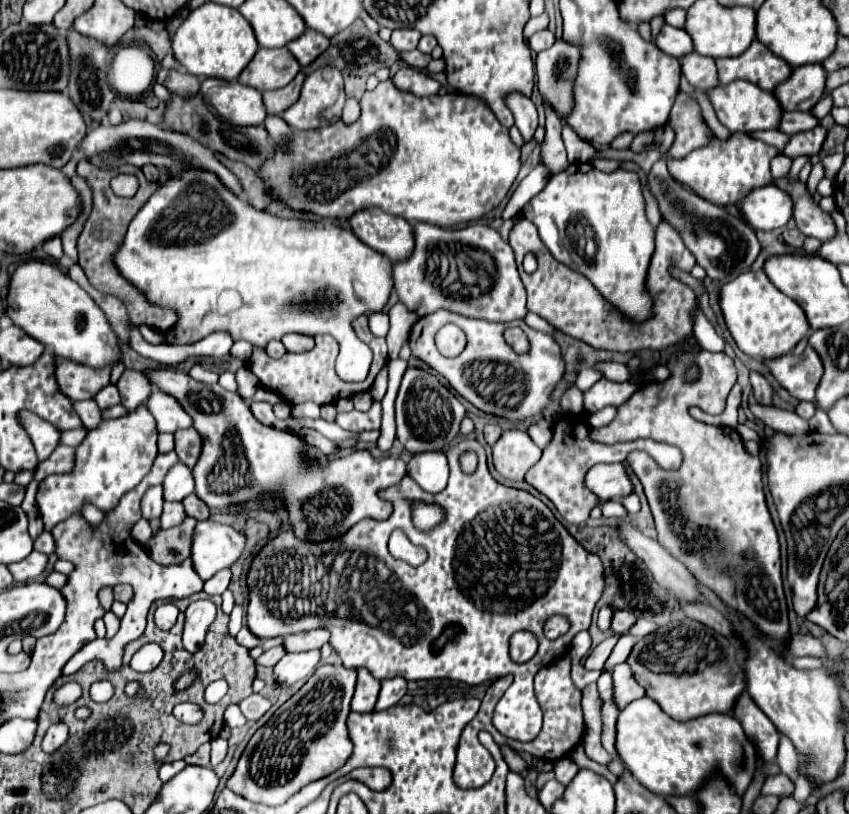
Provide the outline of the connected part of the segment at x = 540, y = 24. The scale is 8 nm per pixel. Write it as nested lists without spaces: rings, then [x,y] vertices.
[[[543,12],[541,16],[531,17],[531,20],[529,20],[527,26],[525,26],[525,38],[531,38],[535,32],[545,30],[547,26],[549,26],[549,16],[547,16],[547,12]]]

